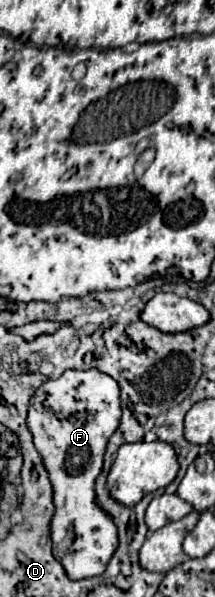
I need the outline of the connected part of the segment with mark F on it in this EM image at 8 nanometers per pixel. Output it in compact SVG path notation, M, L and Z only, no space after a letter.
M66 370L60 378L48 380L42 384L36 394L30 400L30 410L28 410L28 428L34 436L36 450L40 452L44 466L50 474L50 482L54 488L54 504L56 504L56 514L52 518L52 552L56 560L66 568L68 578L72 580L82 580L82 578L92 578L100 576L106 570L106 564L110 562L116 546L118 546L118 530L116 524L108 514L104 514L98 504L96 504L96 494L94 494L94 482L102 470L102 458L106 444L110 436L116 432L120 426L120 388L118 382L96 370Z

